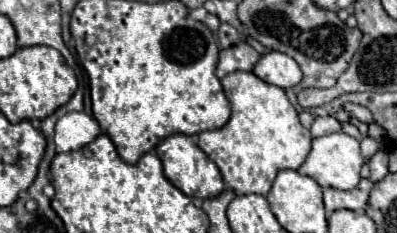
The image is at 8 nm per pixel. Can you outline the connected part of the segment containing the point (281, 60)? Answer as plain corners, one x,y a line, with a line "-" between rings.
270,51
270,53
262,55
258,59
258,63
254,65
252,73
256,77
260,77
262,81
282,87
282,89
294,87
302,79
302,71
300,71
298,63
280,51

